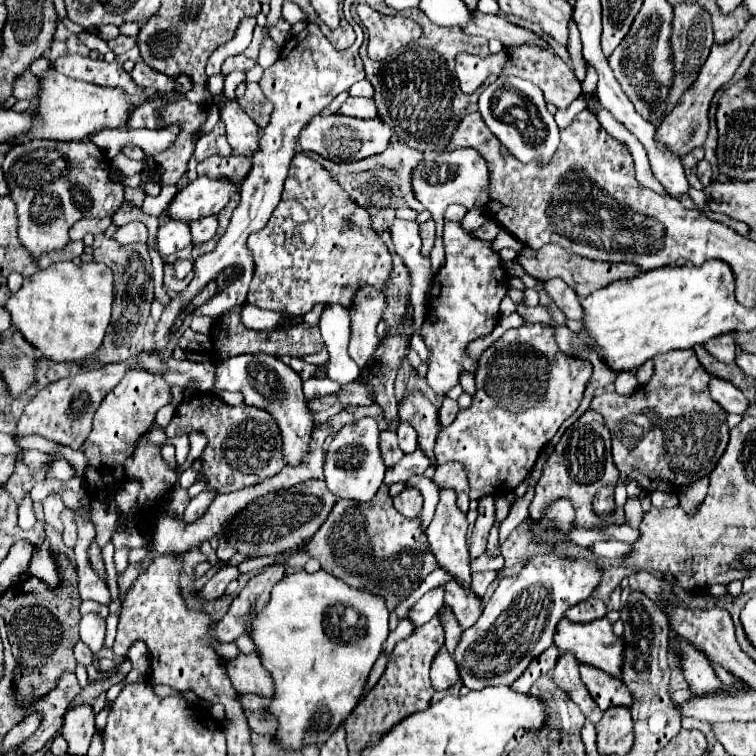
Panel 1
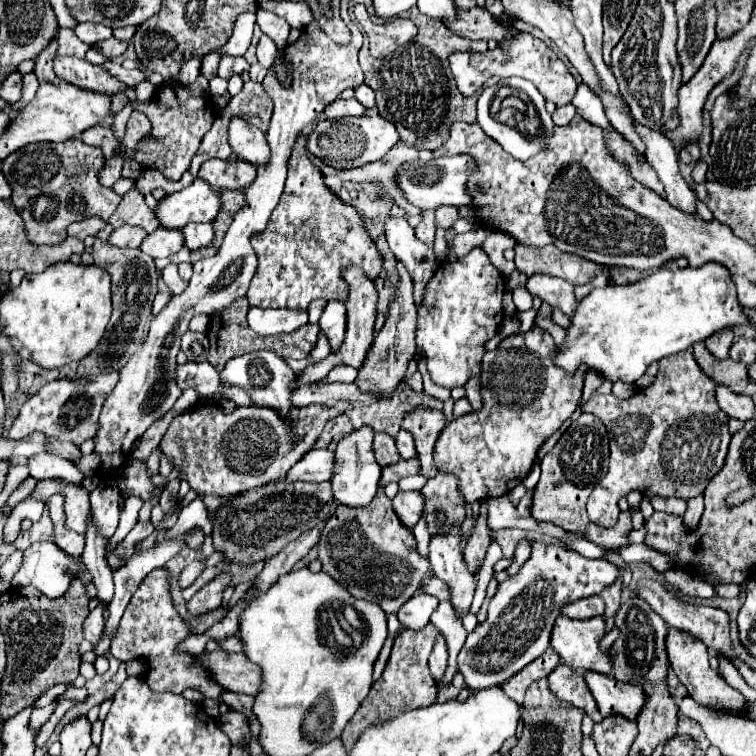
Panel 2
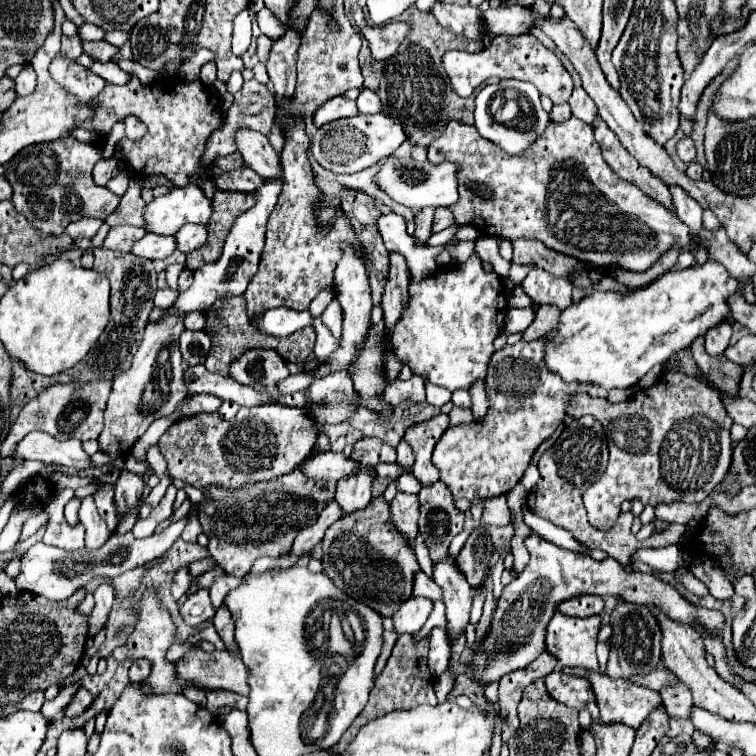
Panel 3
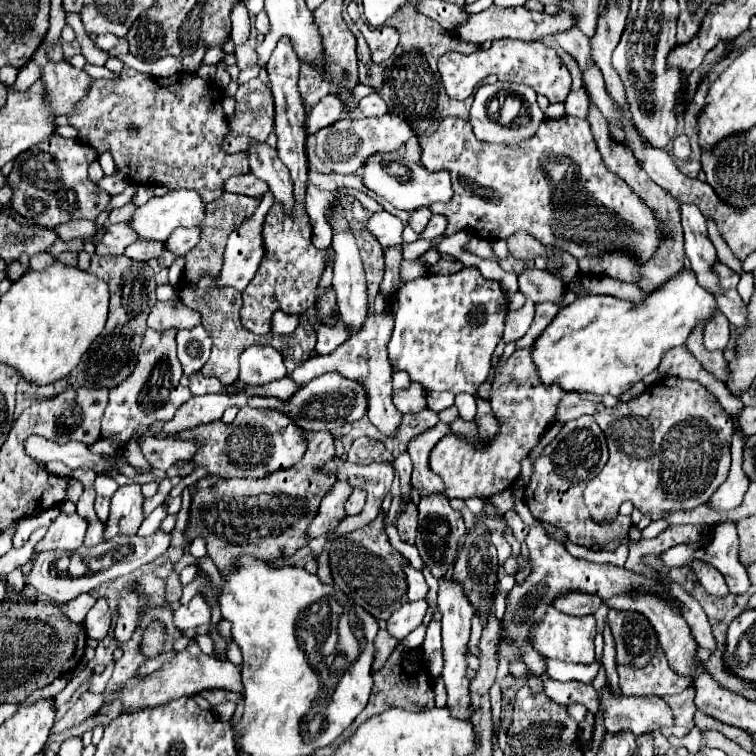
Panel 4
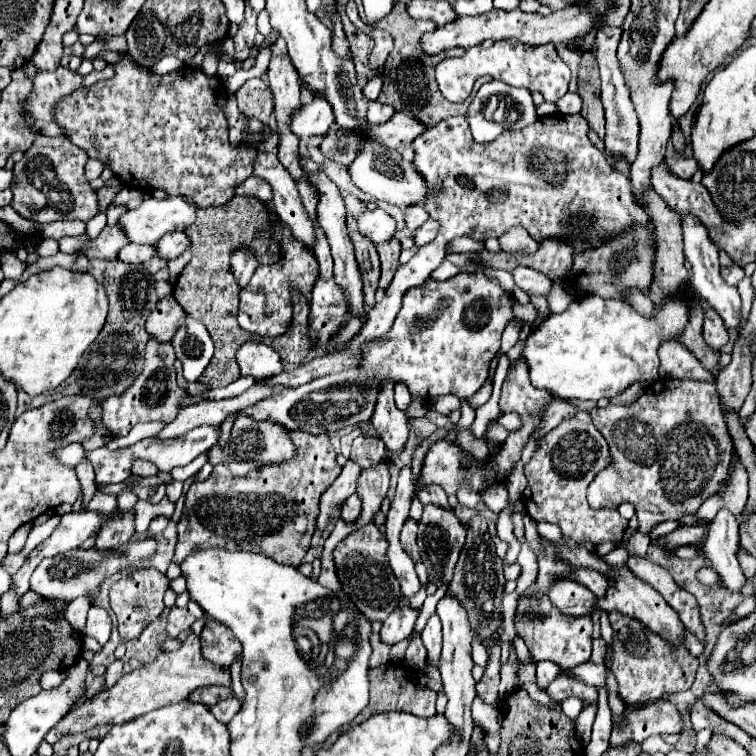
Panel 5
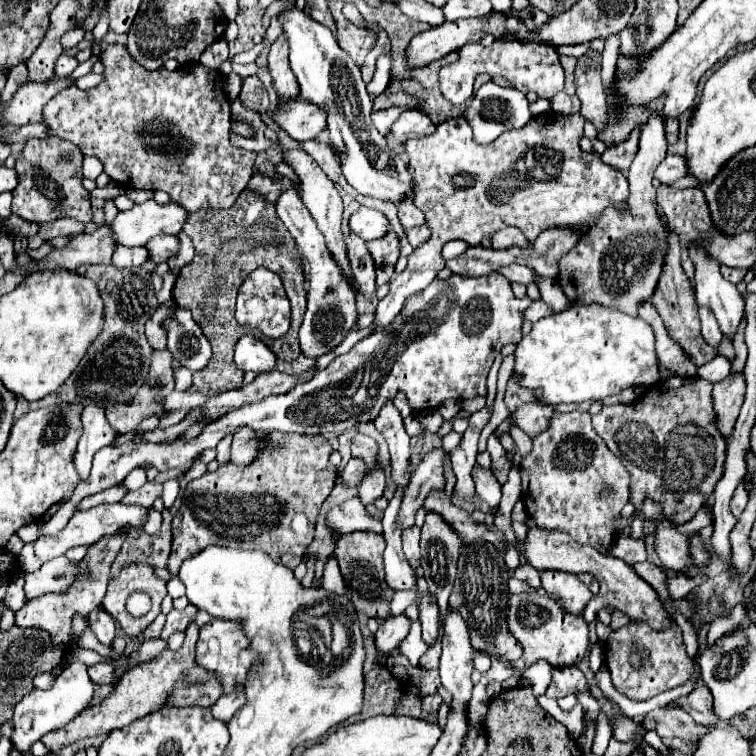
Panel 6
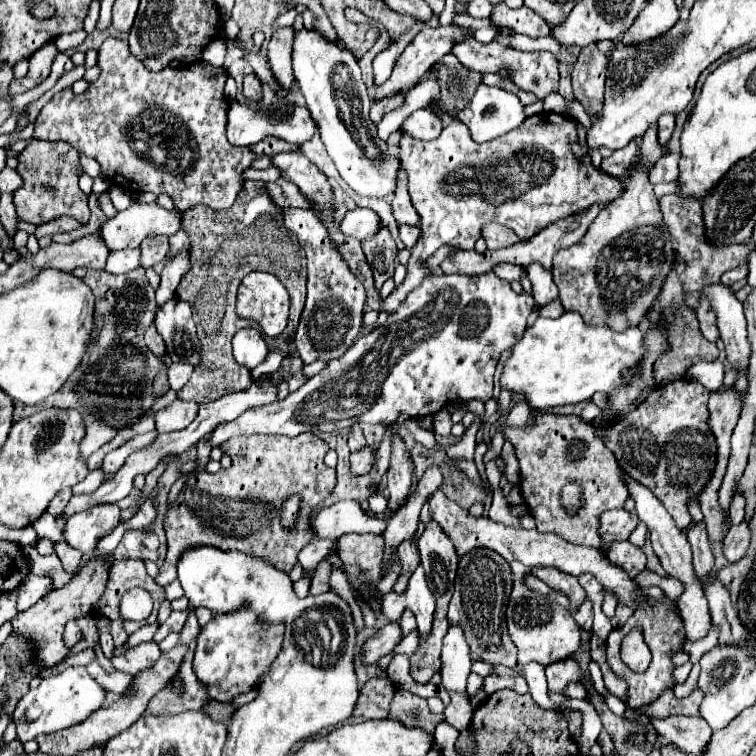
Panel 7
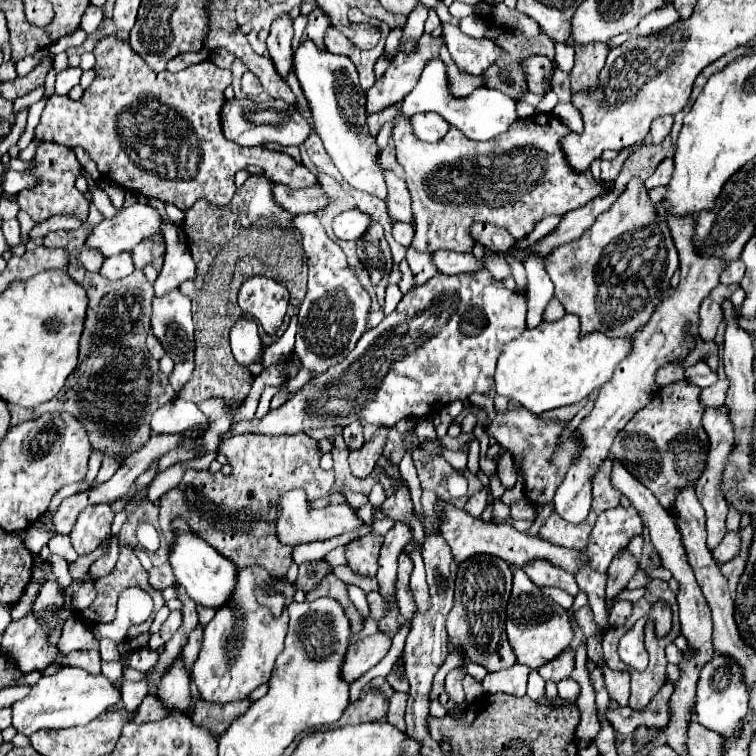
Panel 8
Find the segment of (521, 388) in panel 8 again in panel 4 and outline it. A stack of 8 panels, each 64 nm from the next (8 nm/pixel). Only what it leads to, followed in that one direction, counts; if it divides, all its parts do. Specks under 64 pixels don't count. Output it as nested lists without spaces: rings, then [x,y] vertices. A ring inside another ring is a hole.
[[[684,270],[668,280],[660,290],[650,294],[642,304],[630,304],[616,296],[606,294],[588,294],[576,298],[570,306],[562,308],[548,328],[534,340],[532,344],[532,362],[538,372],[538,380],[544,386],[558,384],[566,392],[594,394],[594,396],[620,396],[630,386],[640,382],[644,376],[654,372],[660,364],[662,354],[672,346],[686,344],[688,334],[692,332],[698,320],[708,320],[716,310],[716,300],[712,294],[704,292],[696,284],[696,276],[692,270]]]

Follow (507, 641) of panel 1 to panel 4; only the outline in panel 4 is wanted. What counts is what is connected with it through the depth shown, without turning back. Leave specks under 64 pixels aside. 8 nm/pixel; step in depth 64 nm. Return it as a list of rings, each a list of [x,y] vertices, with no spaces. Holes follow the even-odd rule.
[[[530,526],[530,532],[526,536],[526,546],[530,550],[534,570],[524,580],[524,584],[516,584],[512,588],[512,592],[508,594],[504,630],[502,632],[504,632],[504,636],[510,636],[514,640],[514,646],[516,646],[516,652],[514,652],[510,648],[510,644],[506,640],[502,640],[500,656],[506,656],[508,660],[512,660],[514,656],[522,658],[520,646],[528,644],[528,616],[532,616],[532,620],[540,620],[540,616],[544,616],[544,606],[552,604],[552,600],[560,592],[578,590],[578,592],[596,594],[600,598],[608,598],[608,596],[614,596],[616,592],[624,592],[624,588],[652,588],[652,592],[660,592],[668,600],[666,592],[654,580],[644,580],[644,576],[636,576],[634,572],[630,572],[626,568],[616,568],[616,566],[606,566],[606,564],[592,564],[592,562],[586,562],[582,558],[572,558],[566,552],[566,548],[562,544],[558,544],[556,540],[548,538],[546,532],[540,526]]]

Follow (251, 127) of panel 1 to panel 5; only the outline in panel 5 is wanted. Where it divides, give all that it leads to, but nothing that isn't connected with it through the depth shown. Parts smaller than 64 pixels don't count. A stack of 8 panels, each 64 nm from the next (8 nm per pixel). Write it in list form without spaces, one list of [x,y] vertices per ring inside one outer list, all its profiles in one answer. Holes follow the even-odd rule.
[[[258,152],[254,162],[254,174],[264,178],[272,190],[272,210],[274,214],[290,228],[292,236],[302,242],[308,250],[316,246],[316,234],[314,234],[314,222],[308,216],[308,210],[302,204],[302,198],[296,190],[296,184],[288,170],[280,164],[278,156],[270,152]]]

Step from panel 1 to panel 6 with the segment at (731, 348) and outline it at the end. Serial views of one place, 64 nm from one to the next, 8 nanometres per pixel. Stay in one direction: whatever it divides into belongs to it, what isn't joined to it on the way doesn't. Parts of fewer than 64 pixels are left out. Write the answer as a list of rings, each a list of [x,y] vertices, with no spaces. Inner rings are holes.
[[[700,306],[700,322],[702,322],[702,336],[710,346],[718,346],[722,340],[722,332],[718,328],[716,316],[712,316],[712,310],[706,306]]]

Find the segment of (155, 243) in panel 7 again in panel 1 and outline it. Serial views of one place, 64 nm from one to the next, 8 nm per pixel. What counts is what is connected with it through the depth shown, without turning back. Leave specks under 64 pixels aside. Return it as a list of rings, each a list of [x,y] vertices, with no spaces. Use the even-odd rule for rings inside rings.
[[[208,216],[204,220],[198,220],[198,222],[192,222],[190,224],[190,234],[192,234],[192,244],[202,244],[202,242],[208,242],[210,238],[214,238],[214,232],[218,228],[218,220],[216,216]]]

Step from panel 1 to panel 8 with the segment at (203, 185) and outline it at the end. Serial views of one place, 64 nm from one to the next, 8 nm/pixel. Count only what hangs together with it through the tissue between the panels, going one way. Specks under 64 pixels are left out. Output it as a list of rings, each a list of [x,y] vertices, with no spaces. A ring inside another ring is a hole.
[[[134,204],[126,210],[120,210],[114,218],[102,220],[100,224],[96,224],[92,228],[92,232],[88,234],[84,244],[90,250],[96,250],[96,252],[100,252],[102,256],[108,258],[108,256],[114,256],[114,254],[120,254],[120,252],[126,252],[126,250],[134,248],[136,244],[140,244],[140,240],[144,240],[148,236],[154,236],[154,234],[160,234],[160,214],[152,206]]]

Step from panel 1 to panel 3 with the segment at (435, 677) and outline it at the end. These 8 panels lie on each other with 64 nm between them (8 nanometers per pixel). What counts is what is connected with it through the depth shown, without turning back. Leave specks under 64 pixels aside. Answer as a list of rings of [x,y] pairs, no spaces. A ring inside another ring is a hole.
[[[432,628],[430,636],[428,636],[428,644],[430,644],[428,668],[430,668],[432,676],[440,676],[448,668],[448,662],[450,662],[450,646],[444,636],[444,630]]]

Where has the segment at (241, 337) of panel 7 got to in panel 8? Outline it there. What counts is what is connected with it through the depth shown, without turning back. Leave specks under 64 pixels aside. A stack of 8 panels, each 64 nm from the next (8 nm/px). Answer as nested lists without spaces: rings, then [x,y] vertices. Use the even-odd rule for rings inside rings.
[[[248,318],[236,320],[230,330],[230,346],[232,346],[232,354],[238,364],[248,366],[250,362],[254,362],[262,346],[256,322]]]

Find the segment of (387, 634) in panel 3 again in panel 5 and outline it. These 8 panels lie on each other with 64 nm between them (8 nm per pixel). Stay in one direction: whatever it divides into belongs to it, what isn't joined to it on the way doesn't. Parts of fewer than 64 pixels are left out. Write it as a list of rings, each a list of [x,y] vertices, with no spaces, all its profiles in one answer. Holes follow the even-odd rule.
[[[372,622],[372,636],[370,636],[372,656],[370,656],[370,668],[376,668],[376,666],[380,666],[380,664],[388,664],[388,662],[390,662],[390,656],[388,656],[390,646],[380,644],[378,630],[380,630],[380,622]]]

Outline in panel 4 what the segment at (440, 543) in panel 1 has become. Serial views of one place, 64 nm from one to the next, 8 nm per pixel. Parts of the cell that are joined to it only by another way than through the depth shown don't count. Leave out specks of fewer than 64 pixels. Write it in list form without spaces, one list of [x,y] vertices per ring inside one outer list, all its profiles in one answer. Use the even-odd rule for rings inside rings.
[[[442,580],[438,590],[438,610],[442,614],[442,648],[444,648],[444,668],[442,680],[448,694],[448,710],[452,718],[470,720],[470,680],[466,678],[468,670],[468,638],[470,638],[470,622],[472,622],[472,606],[464,600],[464,592],[460,592],[460,584],[452,584]]]

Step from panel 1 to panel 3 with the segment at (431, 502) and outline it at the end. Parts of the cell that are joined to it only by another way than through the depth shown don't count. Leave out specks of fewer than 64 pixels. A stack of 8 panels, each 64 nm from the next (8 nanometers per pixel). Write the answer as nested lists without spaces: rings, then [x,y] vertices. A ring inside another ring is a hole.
[[[420,534],[416,536],[414,550],[416,550],[416,560],[418,560],[418,564],[420,564],[420,570],[426,572],[426,574],[432,578],[432,560],[430,560],[430,556],[428,556],[428,548],[426,548],[426,544],[424,544],[424,540],[422,540]]]

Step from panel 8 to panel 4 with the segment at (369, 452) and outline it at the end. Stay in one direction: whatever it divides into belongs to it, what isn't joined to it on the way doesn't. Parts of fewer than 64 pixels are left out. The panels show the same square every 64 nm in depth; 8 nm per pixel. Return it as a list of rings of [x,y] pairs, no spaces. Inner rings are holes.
[[[336,481],[334,486],[330,488],[328,496],[322,498],[320,512],[318,512],[318,516],[312,520],[312,524],[308,528],[310,540],[320,536],[320,534],[326,534],[326,532],[330,532],[332,528],[338,526],[338,522],[346,516],[344,502],[348,500],[352,491],[353,487],[348,482]]]

